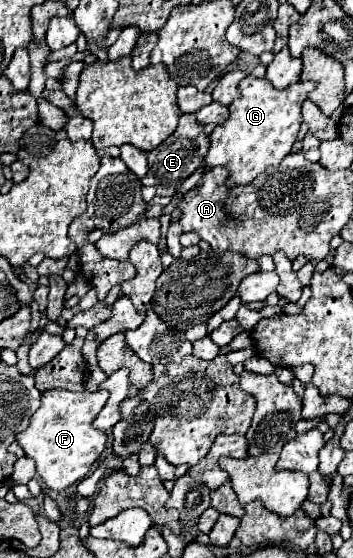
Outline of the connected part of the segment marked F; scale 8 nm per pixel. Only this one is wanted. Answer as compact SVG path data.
M66 389L42 391L42 405L30 417L30 425L16 437L16 443L24 449L26 457L36 461L36 473L42 483L52 491L62 491L82 481L92 463L104 451L106 433L92 429L92 421L108 399L108 391L80 391L72 393Z

